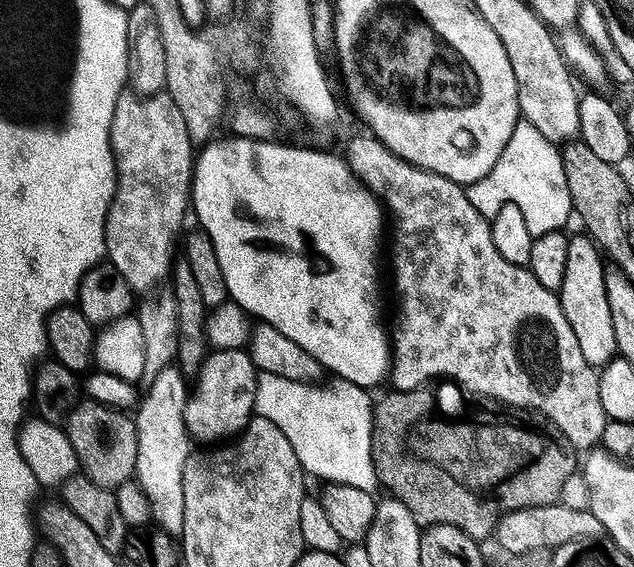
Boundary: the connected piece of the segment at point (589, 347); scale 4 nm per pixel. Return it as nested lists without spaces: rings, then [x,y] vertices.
[[[587,234],[572,236],[566,250],[566,274],[558,293],[562,314],[578,338],[578,346],[586,357],[586,362],[597,370],[617,359],[618,353],[614,342],[614,322],[610,319],[610,302],[606,302],[606,282],[604,273],[606,262],[595,240]]]

